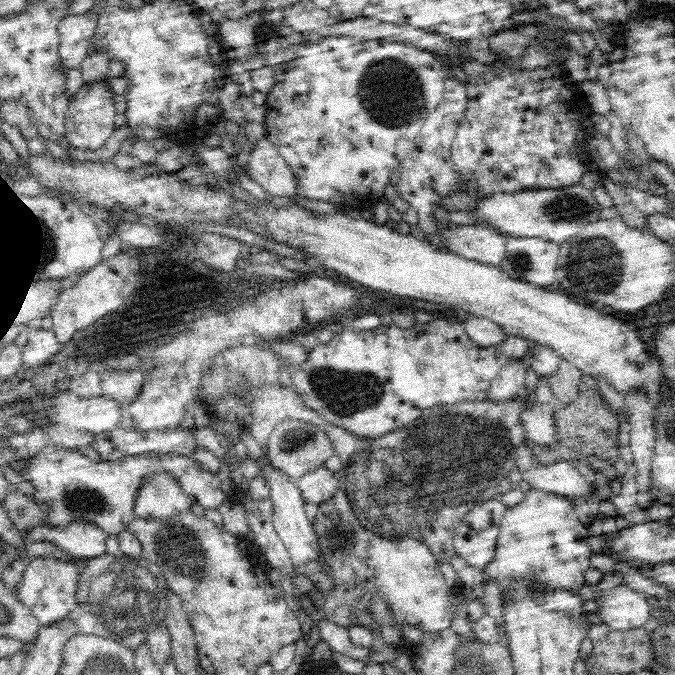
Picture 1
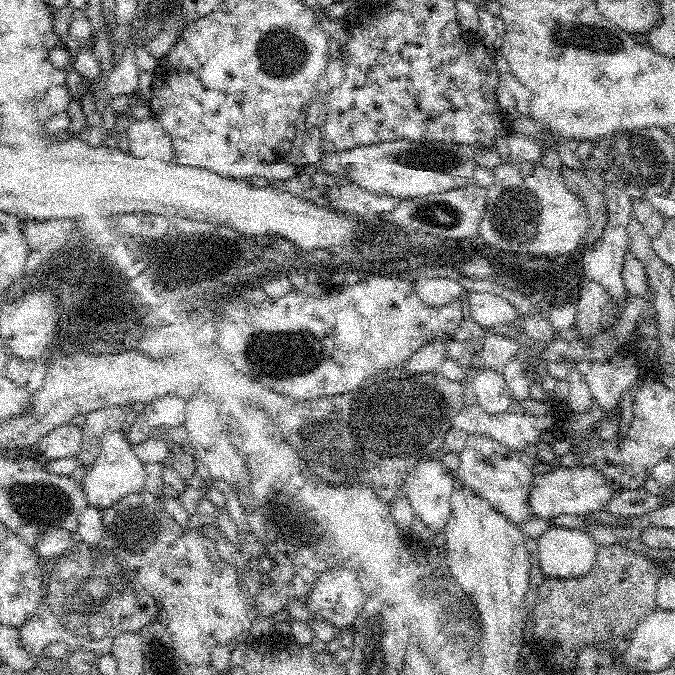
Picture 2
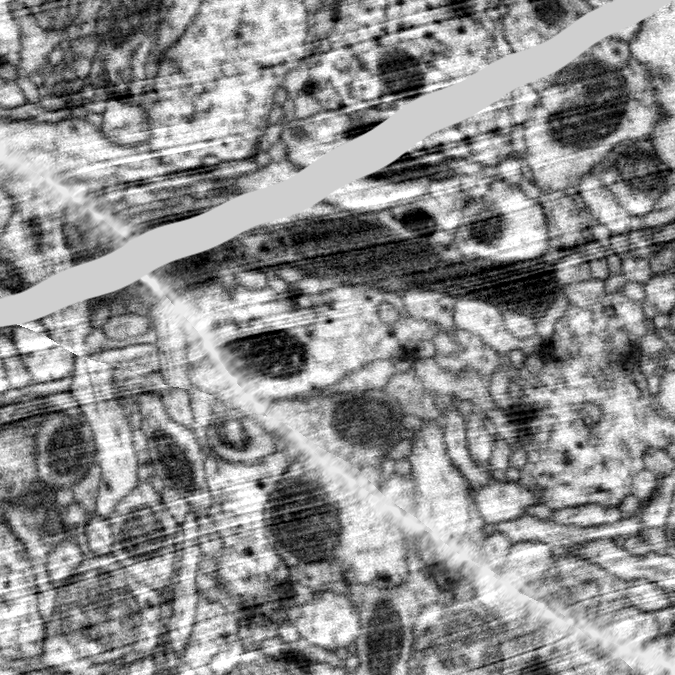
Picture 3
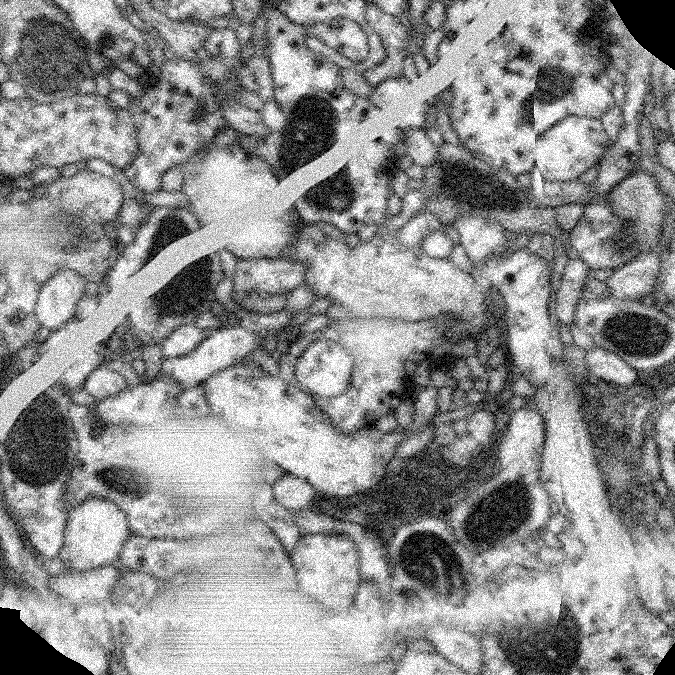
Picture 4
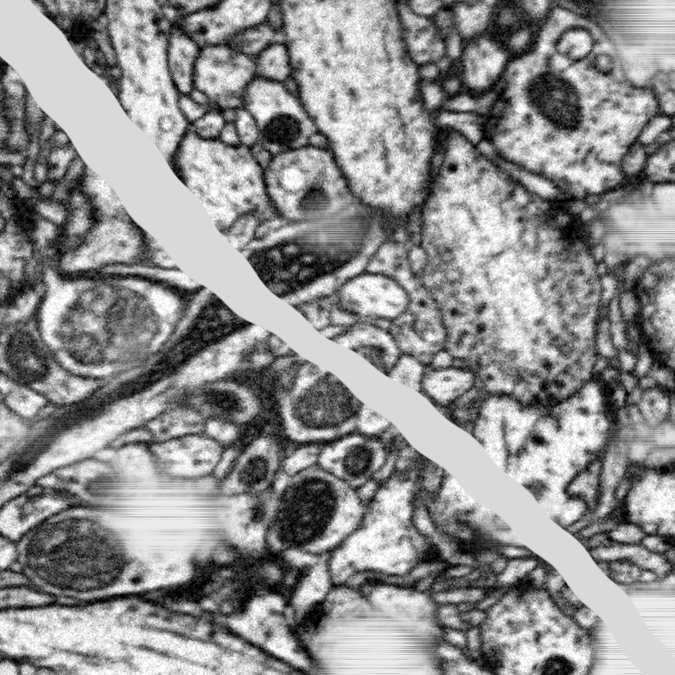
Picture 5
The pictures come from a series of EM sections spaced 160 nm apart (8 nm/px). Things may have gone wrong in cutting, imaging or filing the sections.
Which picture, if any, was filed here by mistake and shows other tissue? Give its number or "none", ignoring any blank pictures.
5

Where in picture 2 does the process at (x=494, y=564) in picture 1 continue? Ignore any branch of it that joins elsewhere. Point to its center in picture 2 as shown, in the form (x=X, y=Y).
(x=496, y=472)

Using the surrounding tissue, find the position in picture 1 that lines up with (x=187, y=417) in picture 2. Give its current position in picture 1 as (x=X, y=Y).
(x=232, y=426)

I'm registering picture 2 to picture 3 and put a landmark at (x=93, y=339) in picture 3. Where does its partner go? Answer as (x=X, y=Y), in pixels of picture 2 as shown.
(x=112, y=338)

